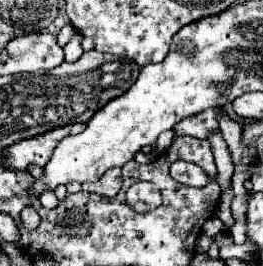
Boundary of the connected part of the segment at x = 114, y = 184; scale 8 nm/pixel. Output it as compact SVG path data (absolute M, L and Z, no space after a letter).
M111 168L97 182L85 182L83 184L83 190L111 198L111 196L115 196L121 190L121 186L123 186L121 168Z

